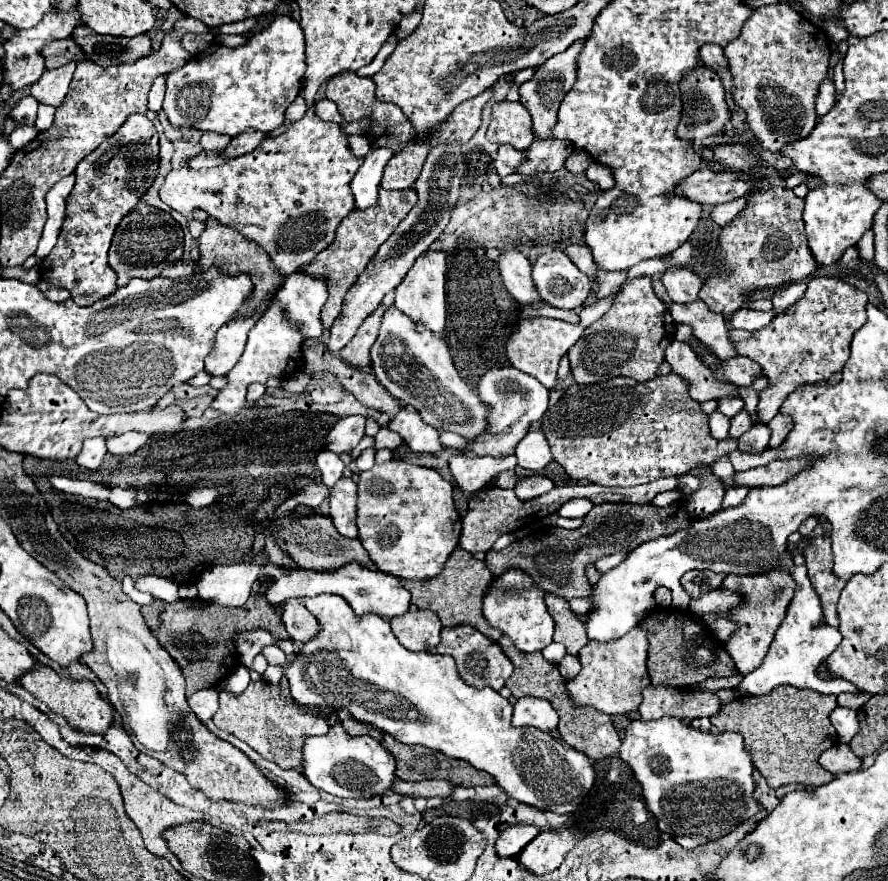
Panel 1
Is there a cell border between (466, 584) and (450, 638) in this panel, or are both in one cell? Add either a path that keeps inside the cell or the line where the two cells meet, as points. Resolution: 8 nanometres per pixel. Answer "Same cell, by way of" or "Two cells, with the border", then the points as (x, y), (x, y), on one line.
Two cells, with the border (444, 628), (468, 625), (483, 633), (491, 641), (497, 642)

